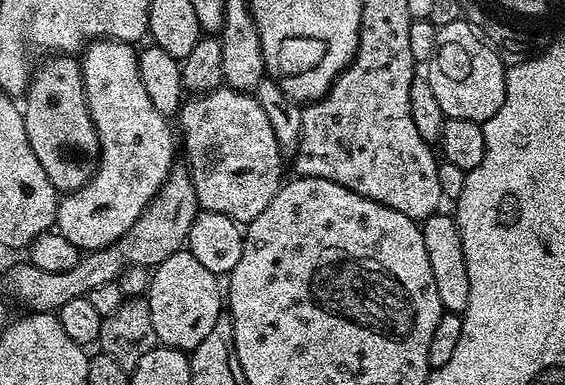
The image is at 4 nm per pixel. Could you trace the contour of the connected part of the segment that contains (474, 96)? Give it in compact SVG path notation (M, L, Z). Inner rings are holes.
M466 19L439 28L437 46L425 65L425 77L448 120L472 120L474 124L493 118L505 102L507 68L503 59Z

